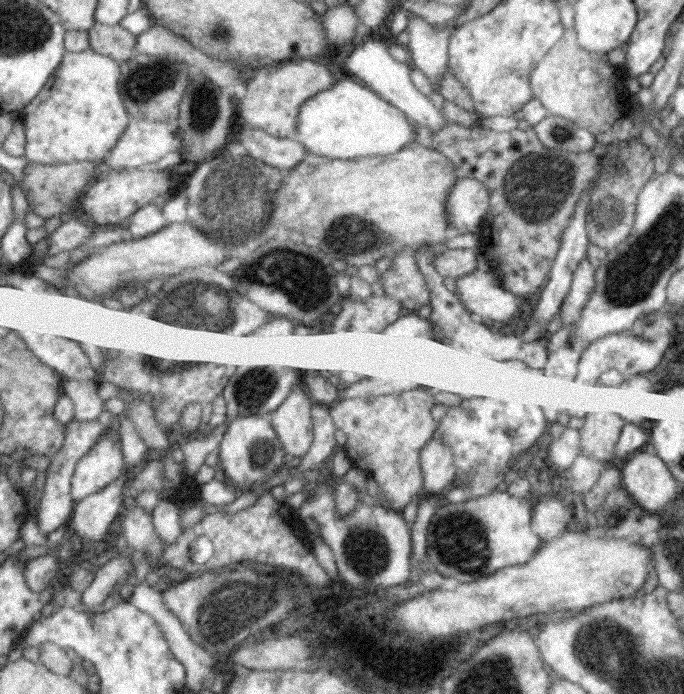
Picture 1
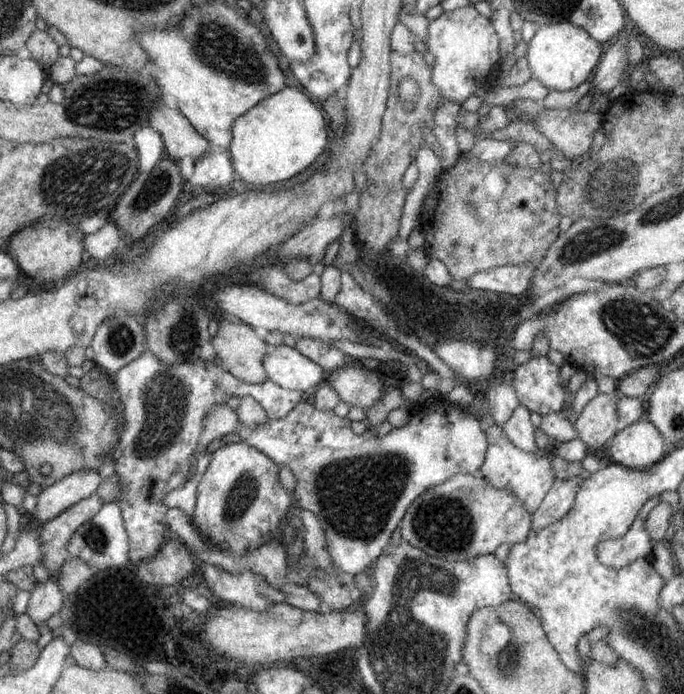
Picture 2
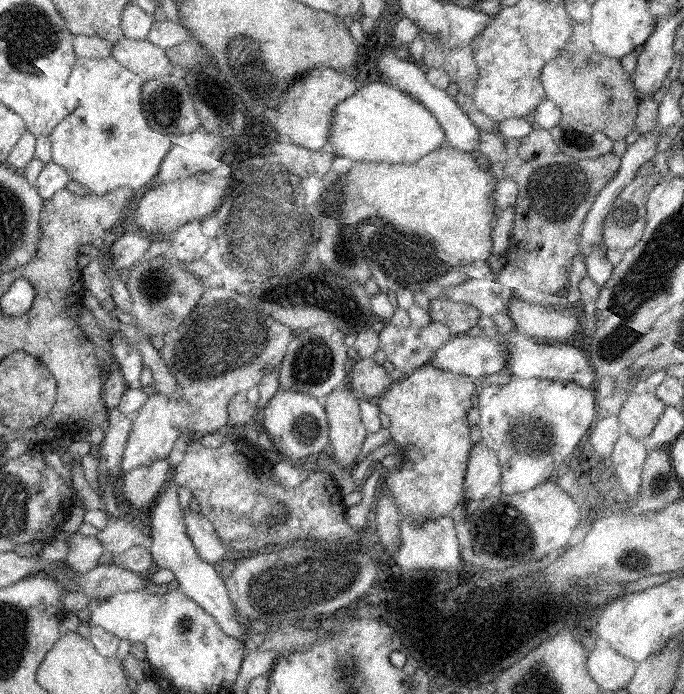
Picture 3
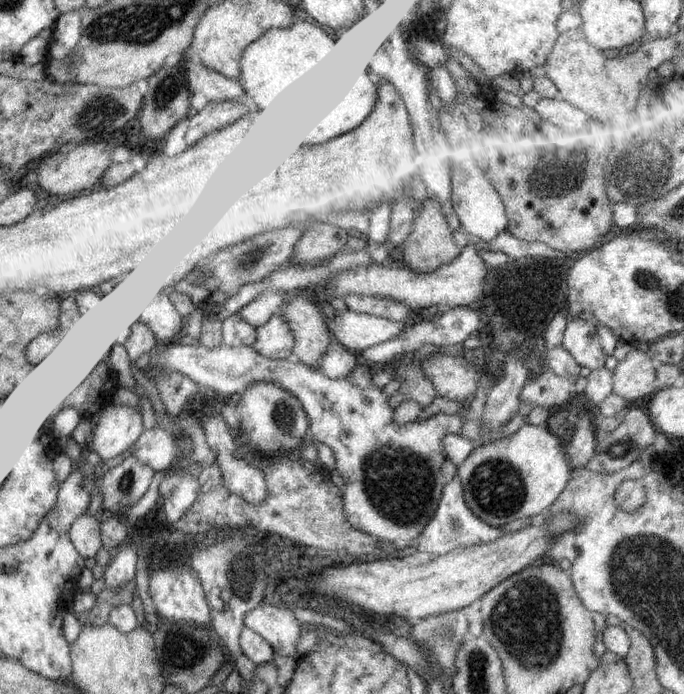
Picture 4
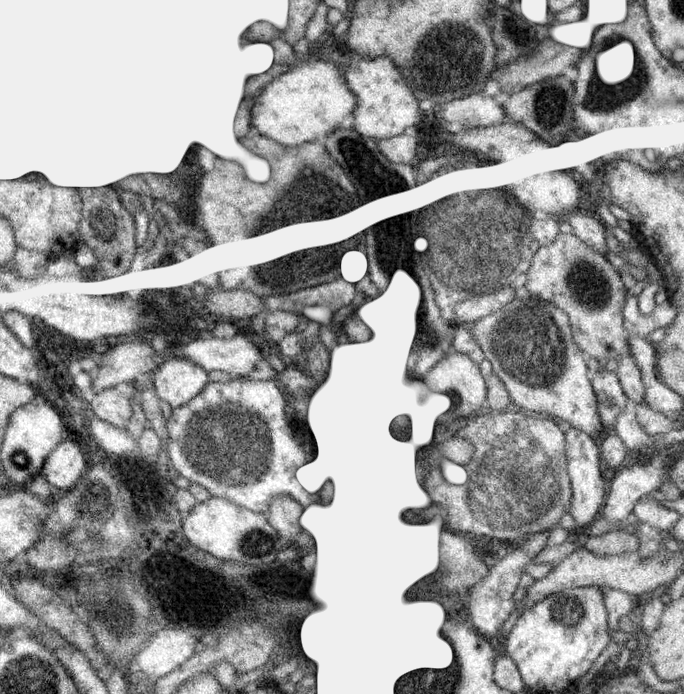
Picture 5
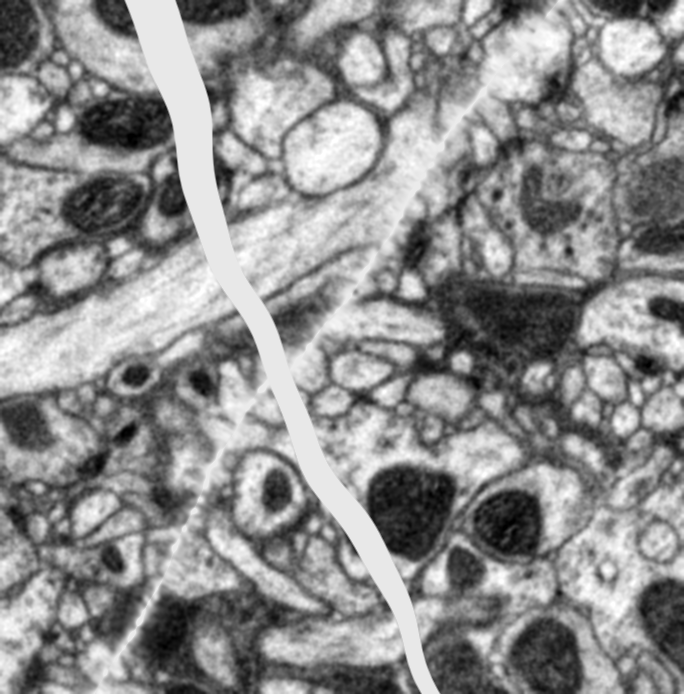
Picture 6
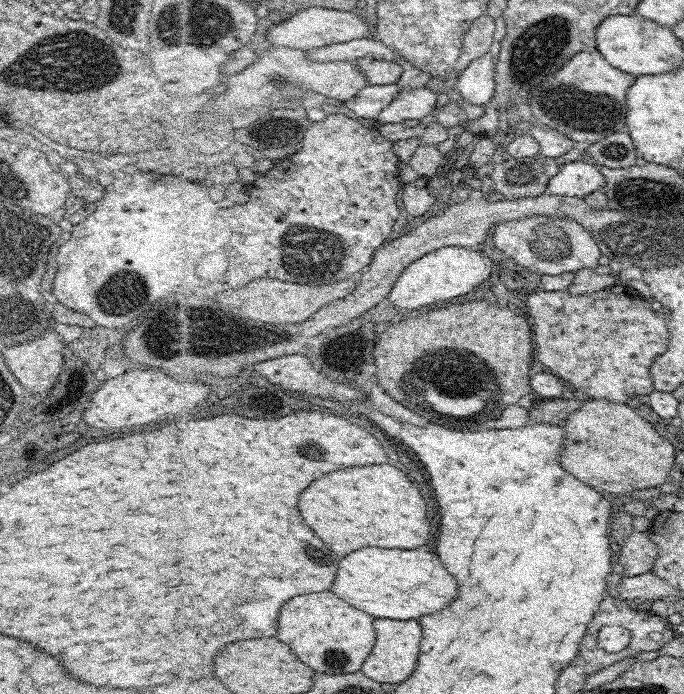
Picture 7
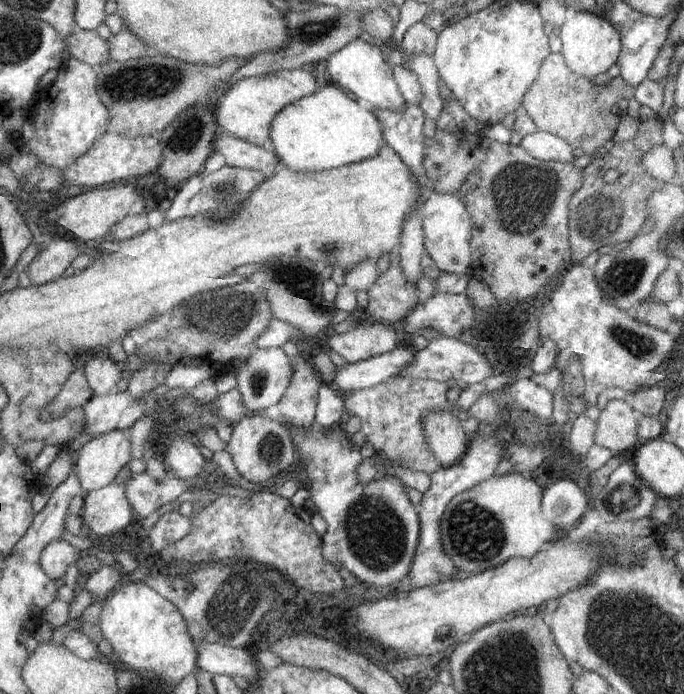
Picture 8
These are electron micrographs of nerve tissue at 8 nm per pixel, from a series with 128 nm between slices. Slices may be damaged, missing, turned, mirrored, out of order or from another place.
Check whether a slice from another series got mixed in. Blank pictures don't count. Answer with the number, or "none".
7

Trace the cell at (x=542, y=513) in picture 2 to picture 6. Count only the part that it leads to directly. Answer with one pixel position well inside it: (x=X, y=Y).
(x=627, y=493)

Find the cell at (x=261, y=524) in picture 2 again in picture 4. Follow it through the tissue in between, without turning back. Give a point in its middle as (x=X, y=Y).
(x=273, y=418)

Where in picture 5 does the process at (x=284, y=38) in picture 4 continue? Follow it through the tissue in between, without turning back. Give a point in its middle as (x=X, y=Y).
(x=304, y=105)

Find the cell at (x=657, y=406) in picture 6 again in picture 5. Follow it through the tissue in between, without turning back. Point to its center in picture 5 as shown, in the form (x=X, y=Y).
(x=111, y=407)

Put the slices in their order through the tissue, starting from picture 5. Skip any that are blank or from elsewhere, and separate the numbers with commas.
5, 3, 1, 8, 4, 6, 2

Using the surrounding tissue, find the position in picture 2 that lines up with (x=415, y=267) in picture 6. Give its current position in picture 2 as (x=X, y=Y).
(x=354, y=269)

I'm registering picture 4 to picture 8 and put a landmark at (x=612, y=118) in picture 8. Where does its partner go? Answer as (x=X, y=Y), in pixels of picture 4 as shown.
(x=637, y=85)

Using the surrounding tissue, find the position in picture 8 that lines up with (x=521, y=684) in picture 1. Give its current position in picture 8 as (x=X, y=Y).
(x=533, y=672)

